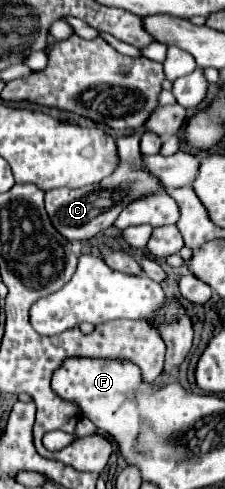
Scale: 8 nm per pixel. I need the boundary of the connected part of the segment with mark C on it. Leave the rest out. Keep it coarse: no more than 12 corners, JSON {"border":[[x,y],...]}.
{"border":[[140,133],[118,139],[120,167],[82,189],[46,191],[46,213],[68,241],[88,241],[150,191]]}

